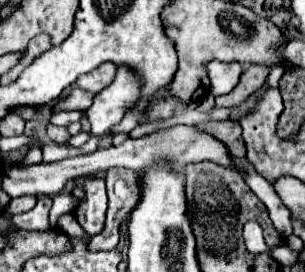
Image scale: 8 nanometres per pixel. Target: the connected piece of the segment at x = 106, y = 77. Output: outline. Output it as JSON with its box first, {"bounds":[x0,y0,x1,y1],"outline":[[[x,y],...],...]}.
{"bounds":[76,63,116,91],"outline":[[[104,63],[98,69],[94,69],[92,73],[86,73],[84,77],[80,77],[76,81],[76,85],[84,91],[100,91],[114,81],[114,75],[116,75],[116,65],[114,63]]]}

